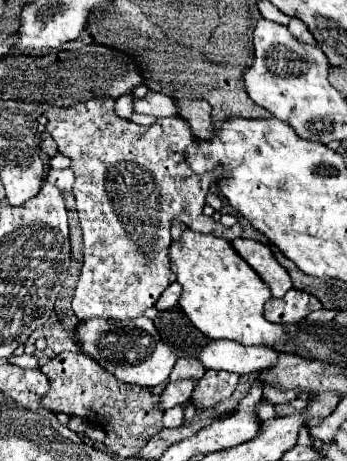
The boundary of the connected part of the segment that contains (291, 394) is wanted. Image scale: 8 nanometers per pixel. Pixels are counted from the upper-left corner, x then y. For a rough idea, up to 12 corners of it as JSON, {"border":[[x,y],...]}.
{"border":[[263,389],[263,397],[273,403],[297,399],[299,391]]}

